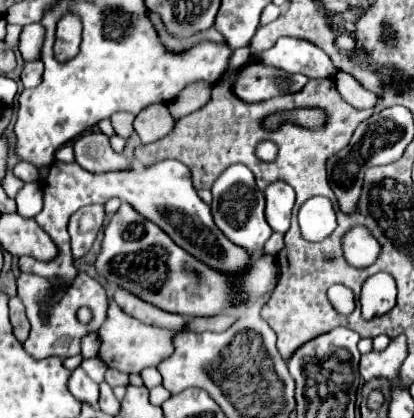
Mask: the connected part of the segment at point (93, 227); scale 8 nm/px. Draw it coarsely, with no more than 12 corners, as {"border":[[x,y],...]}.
{"border":[[88,205],[70,217],[72,259],[92,247],[104,221],[102,205]]}

